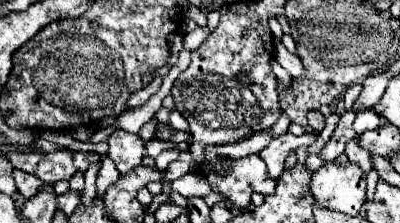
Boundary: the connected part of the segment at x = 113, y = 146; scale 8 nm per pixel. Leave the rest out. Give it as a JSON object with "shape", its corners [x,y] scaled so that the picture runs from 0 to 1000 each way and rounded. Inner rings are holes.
{"shape":[[[283,587],[273,614],[273,704],[288,722],[303,776],[323,776],[353,740],[353,713],[363,695],[363,632],[348,605],[323,587]]]}

